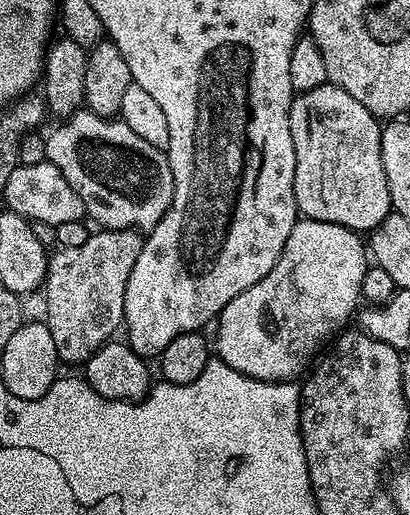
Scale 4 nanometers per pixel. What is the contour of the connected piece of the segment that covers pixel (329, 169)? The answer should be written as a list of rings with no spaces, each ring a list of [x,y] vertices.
[[[330,82],[317,86],[317,90],[298,93],[289,108],[289,130],[293,134],[295,151],[295,201],[306,219],[333,223],[358,234],[367,234],[391,215],[389,186],[381,158],[381,124],[372,112],[357,102],[357,98],[345,94],[345,90]]]

